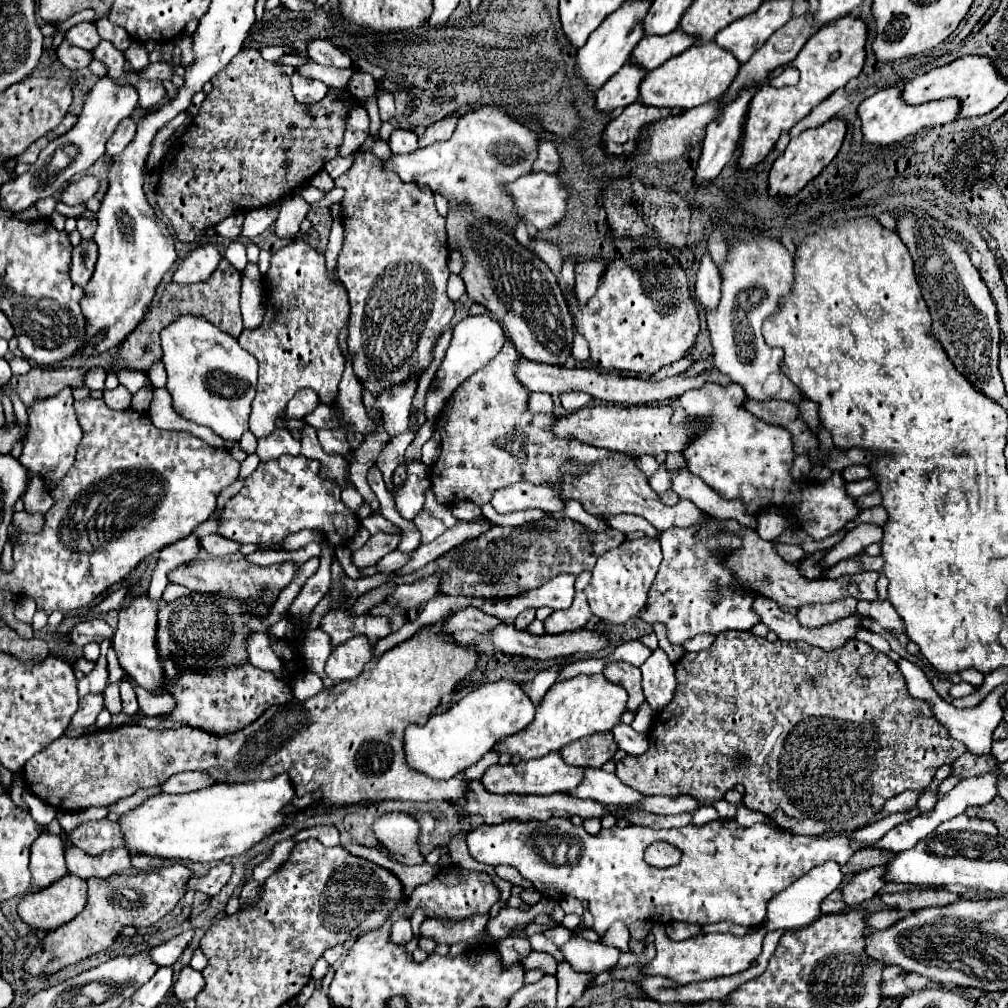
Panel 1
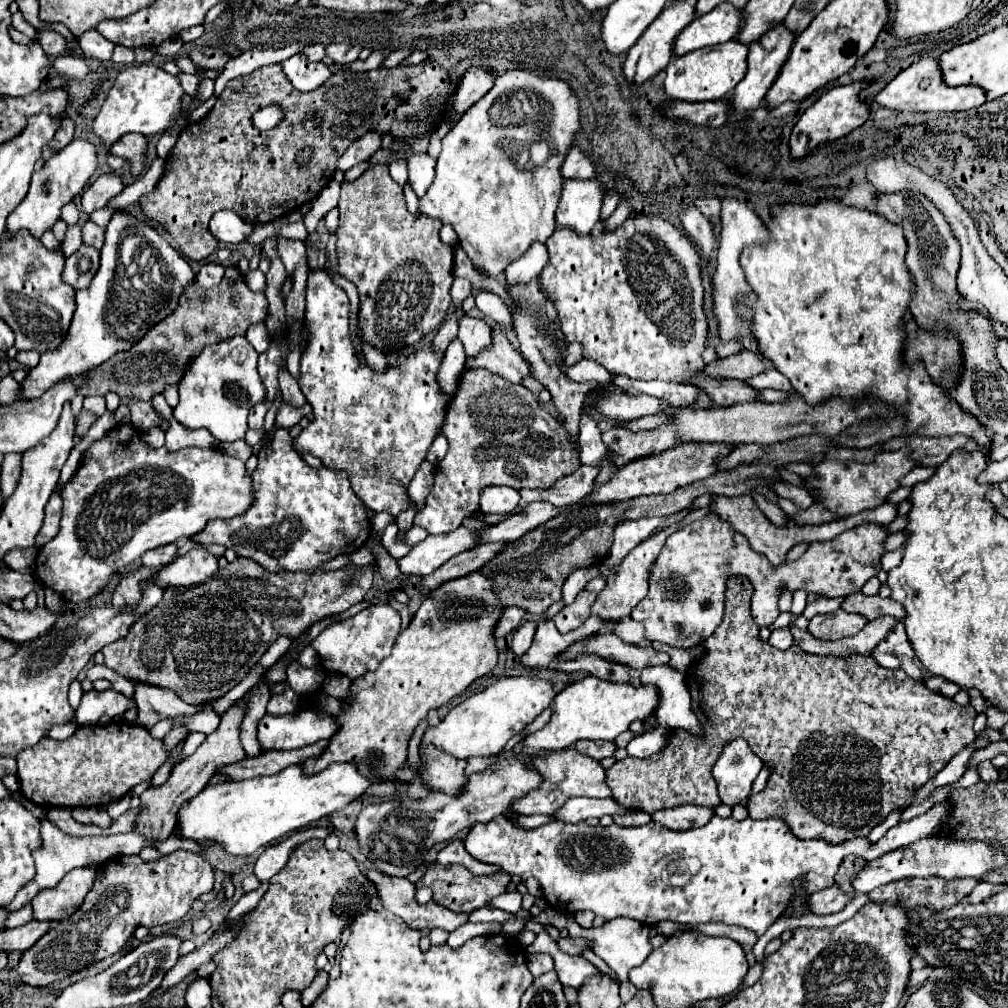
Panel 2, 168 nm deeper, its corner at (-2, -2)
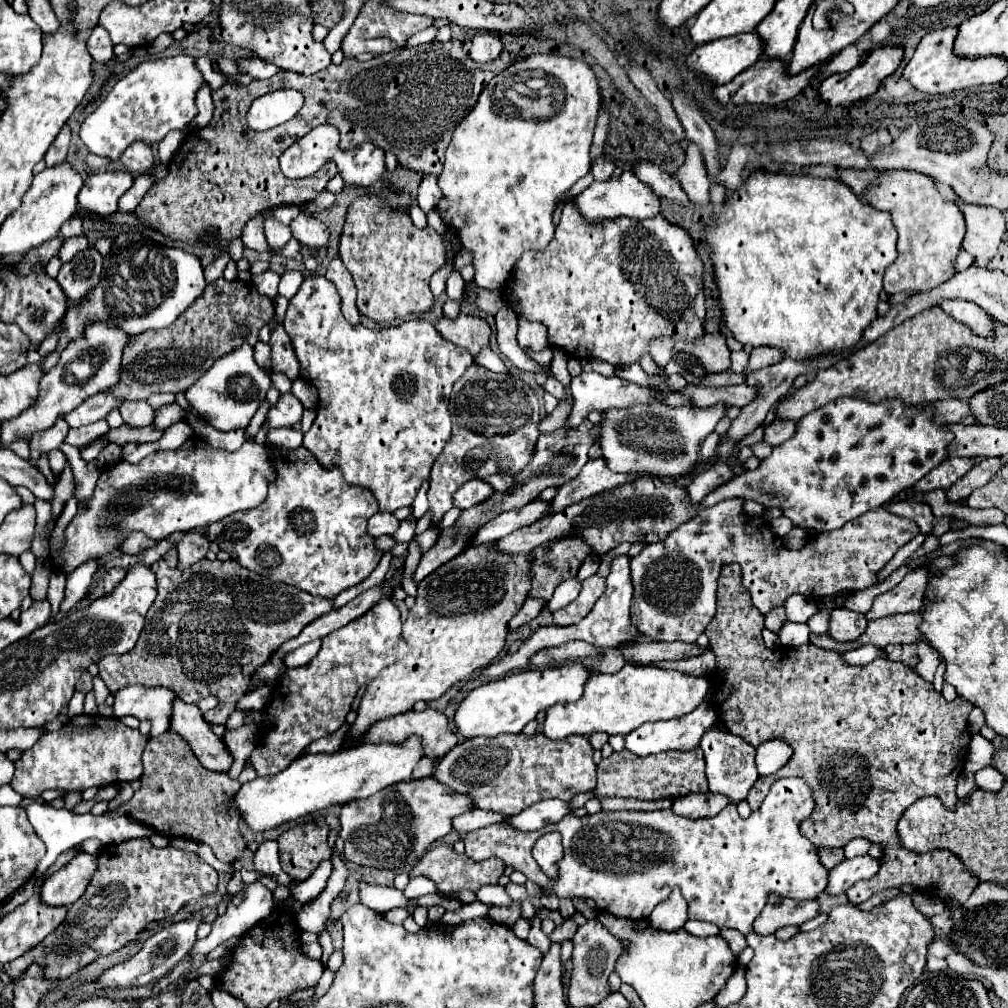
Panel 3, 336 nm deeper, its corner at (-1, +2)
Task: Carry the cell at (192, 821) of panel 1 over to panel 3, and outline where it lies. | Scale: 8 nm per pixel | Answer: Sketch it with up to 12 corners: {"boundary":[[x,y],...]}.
{"boundary":[[361,744],[303,754],[231,796],[249,830],[369,798],[423,750]]}

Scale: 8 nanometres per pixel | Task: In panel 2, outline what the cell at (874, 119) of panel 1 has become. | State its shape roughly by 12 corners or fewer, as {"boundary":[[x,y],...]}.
{"boundary":[[924,56],[878,96],[898,112],[960,112],[986,102],[976,84],[948,86]]}

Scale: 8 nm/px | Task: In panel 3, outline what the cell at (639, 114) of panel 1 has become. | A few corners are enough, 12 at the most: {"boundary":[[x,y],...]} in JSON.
{"boundary":[[759,60],[715,88],[719,104],[781,104],[817,66],[789,76],[783,60]]}

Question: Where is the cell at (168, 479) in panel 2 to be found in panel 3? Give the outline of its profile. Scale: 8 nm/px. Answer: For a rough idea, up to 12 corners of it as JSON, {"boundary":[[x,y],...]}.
{"boundary":[[267,446],[159,450],[101,472],[51,560],[119,550],[261,504]]}

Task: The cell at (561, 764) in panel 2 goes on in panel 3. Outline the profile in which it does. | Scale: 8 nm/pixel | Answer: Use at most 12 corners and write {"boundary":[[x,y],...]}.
{"boundary":[[469,738],[433,778],[515,816],[595,790],[589,738]]}

